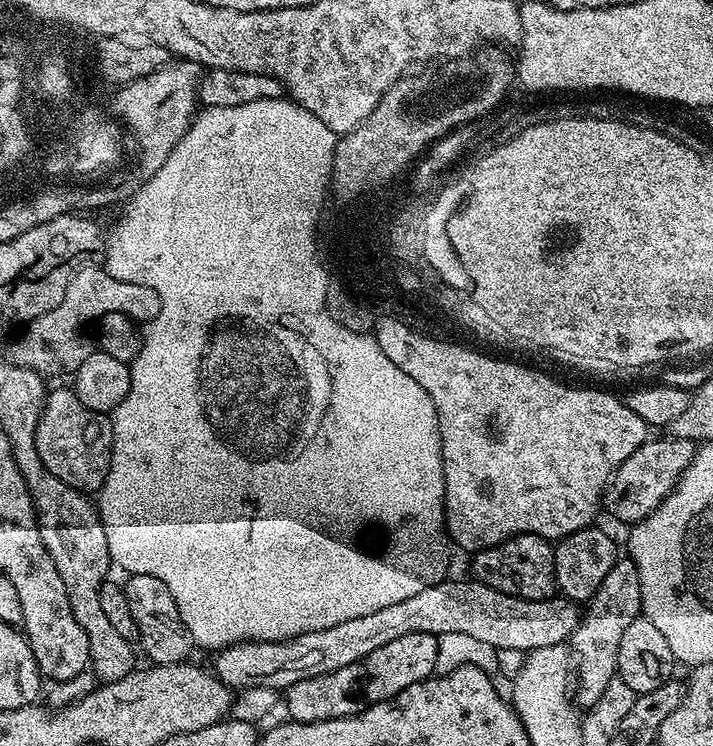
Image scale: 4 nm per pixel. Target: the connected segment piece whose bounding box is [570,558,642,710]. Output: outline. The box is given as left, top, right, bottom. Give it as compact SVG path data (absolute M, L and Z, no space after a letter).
M618 558L610 566L610 574L602 578L602 586L596 588L591 600L587 601L580 617L580 625L572 631L570 651L574 661L574 700L581 709L587 710L602 698L606 686L617 679L618 646L622 634L630 622L642 616L642 585L638 578L638 566L630 558Z

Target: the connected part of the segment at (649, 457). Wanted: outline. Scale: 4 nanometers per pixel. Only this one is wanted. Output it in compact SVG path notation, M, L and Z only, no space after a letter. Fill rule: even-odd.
M673 436L666 438L650 438L642 447L634 450L626 462L616 468L613 479L605 489L602 506L616 519L631 526L640 523L664 501L673 491L680 476L695 456L695 443L688 439Z

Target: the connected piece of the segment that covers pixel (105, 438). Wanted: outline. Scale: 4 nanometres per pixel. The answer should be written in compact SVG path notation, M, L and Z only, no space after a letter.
M71 387L56 388L53 392L51 389L44 397L44 409L38 418L36 445L42 462L46 462L46 470L50 470L54 478L62 478L66 486L79 492L99 493L110 470L112 417L82 406Z

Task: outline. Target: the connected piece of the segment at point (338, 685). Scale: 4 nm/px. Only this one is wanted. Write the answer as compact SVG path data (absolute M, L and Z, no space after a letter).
M415 632L406 634L406 638L397 638L395 642L386 642L386 646L374 650L374 654L366 654L366 658L350 666L342 666L342 670L294 682L294 686L283 693L282 704L288 707L288 712L292 715L289 717L298 724L317 724L356 716L378 702L394 698L402 690L406 690L406 686L414 686L429 679L436 672L435 663L438 662L436 639L437 637L425 632Z

